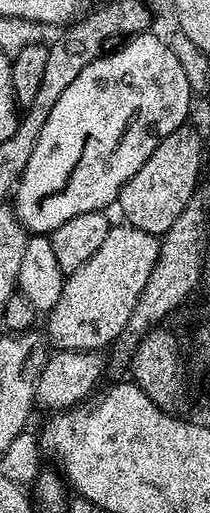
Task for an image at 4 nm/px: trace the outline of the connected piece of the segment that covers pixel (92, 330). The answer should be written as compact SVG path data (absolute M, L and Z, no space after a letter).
M128 223L120 224L114 224L109 228L107 239L103 239L99 251L95 251L95 255L91 255L91 259L87 259L87 263L83 263L83 267L79 267L66 276L63 283L63 295L59 295L59 303L55 303L53 310L47 314L47 321L49 321L47 341L54 350L105 351L112 346L119 331L123 331L123 327L127 327L127 319L130 318L135 305L139 303L143 289L147 286L147 281L151 276L152 268L159 259L161 243L152 233L139 231L139 227Z

